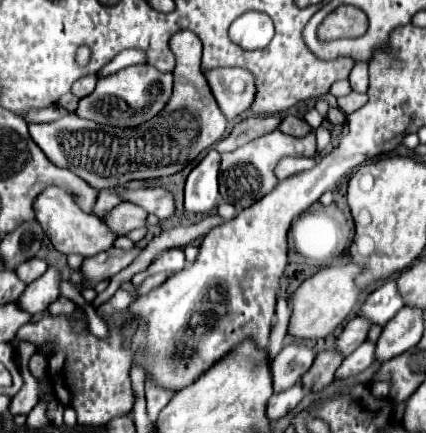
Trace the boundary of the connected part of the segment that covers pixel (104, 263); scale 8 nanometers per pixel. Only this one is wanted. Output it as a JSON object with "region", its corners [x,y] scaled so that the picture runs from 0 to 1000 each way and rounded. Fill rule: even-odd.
{"region":[[[322,566],[303,580],[261,570],[261,575],[251,575],[223,594],[204,594],[190,612],[190,626],[204,644],[200,663],[218,663],[223,654],[275,635],[284,621],[308,612],[322,598],[322,589],[331,589],[331,580],[336,580],[336,570],[322,570]]]}

